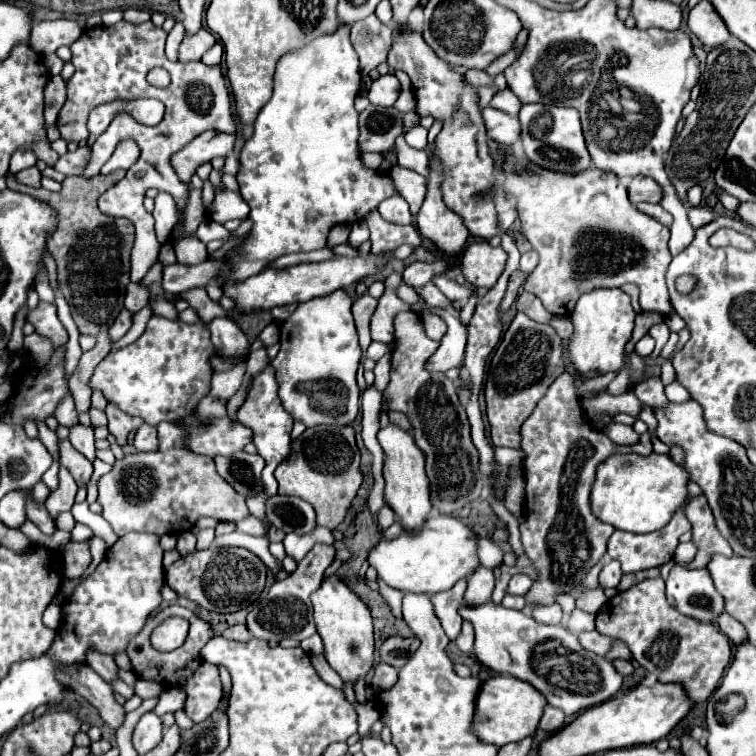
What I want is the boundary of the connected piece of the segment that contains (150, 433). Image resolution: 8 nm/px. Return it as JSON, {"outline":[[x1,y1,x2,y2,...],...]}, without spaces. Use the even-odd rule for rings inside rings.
{"outline":[[142,425,142,427,136,431,134,447,136,447,138,451,154,451,154,449,158,447,158,437,156,437,154,427]]}

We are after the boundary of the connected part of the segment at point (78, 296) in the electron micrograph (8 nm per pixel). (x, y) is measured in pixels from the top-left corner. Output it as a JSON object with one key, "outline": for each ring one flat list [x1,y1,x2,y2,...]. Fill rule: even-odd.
{"outline":[[118,169,110,175,94,177,66,177,58,193,46,189,32,189,20,185,14,175,6,177,8,189,28,193,42,201,48,201,58,211,58,229,48,239,48,253,58,267,58,287,64,293,72,317,80,333,96,335,108,331,116,315,124,309,124,289,130,283,130,249,134,243,134,227,128,219,106,215,98,209,98,197,118,183,126,171]]}

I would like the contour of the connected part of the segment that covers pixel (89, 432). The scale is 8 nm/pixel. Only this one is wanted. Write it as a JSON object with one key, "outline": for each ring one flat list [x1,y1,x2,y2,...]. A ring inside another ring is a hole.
{"outline":[[76,423,70,427,70,435,68,435,70,443,90,461,94,461,96,457,96,449,94,449,94,429,86,427,82,423]]}

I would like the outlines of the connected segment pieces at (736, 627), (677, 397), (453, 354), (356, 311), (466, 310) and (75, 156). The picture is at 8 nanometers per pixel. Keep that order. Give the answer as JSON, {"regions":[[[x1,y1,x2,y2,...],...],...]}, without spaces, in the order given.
{"regions":[[[726,611,718,617,718,627,720,627,720,631,732,641,734,647,740,647,740,645,748,639,746,629,742,627,742,623,738,623,736,619,732,619]],[[674,381,674,383,670,383,670,385,666,387,666,397,668,397,668,401,672,401,672,403,686,403,686,401,690,399,688,391,686,391,684,387,680,387,678,381]],[[423,303,423,308,440,316,448,327,446,335,440,339,436,353,428,361,428,371,448,371,452,367,462,367,464,347,466,347,466,329,460,325,451,307,444,310,428,307,426,303]],[[362,295,352,303,352,315,356,319,356,329,359,337,359,344,362,352,365,352,369,347,372,339,370,337,370,321,378,305,378,300,370,295]],[[472,293,472,297,462,305,462,309,460,309,460,319,462,319,462,323,464,323,464,325,468,325,468,321,470,321,472,313,474,313,476,303,478,303,478,295,476,295,476,293]],[[84,145,84,147,78,147,76,151,68,151,66,155,62,155,54,169,64,173,64,175,82,175,84,169,88,167,88,161,90,161,90,147]]]}

